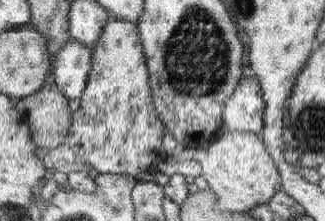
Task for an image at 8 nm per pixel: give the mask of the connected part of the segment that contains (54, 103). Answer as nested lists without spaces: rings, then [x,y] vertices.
[[[57,87],[17,100],[22,122],[31,128],[33,142],[39,148],[50,150],[67,143],[73,115],[68,104],[70,99]]]

